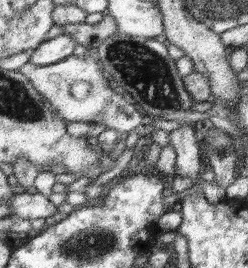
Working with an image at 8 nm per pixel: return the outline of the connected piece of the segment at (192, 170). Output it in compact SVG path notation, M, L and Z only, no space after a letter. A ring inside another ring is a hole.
M176 126L169 132L169 136L176 155L175 175L195 180L200 176L203 153L201 142L197 139L193 126Z

